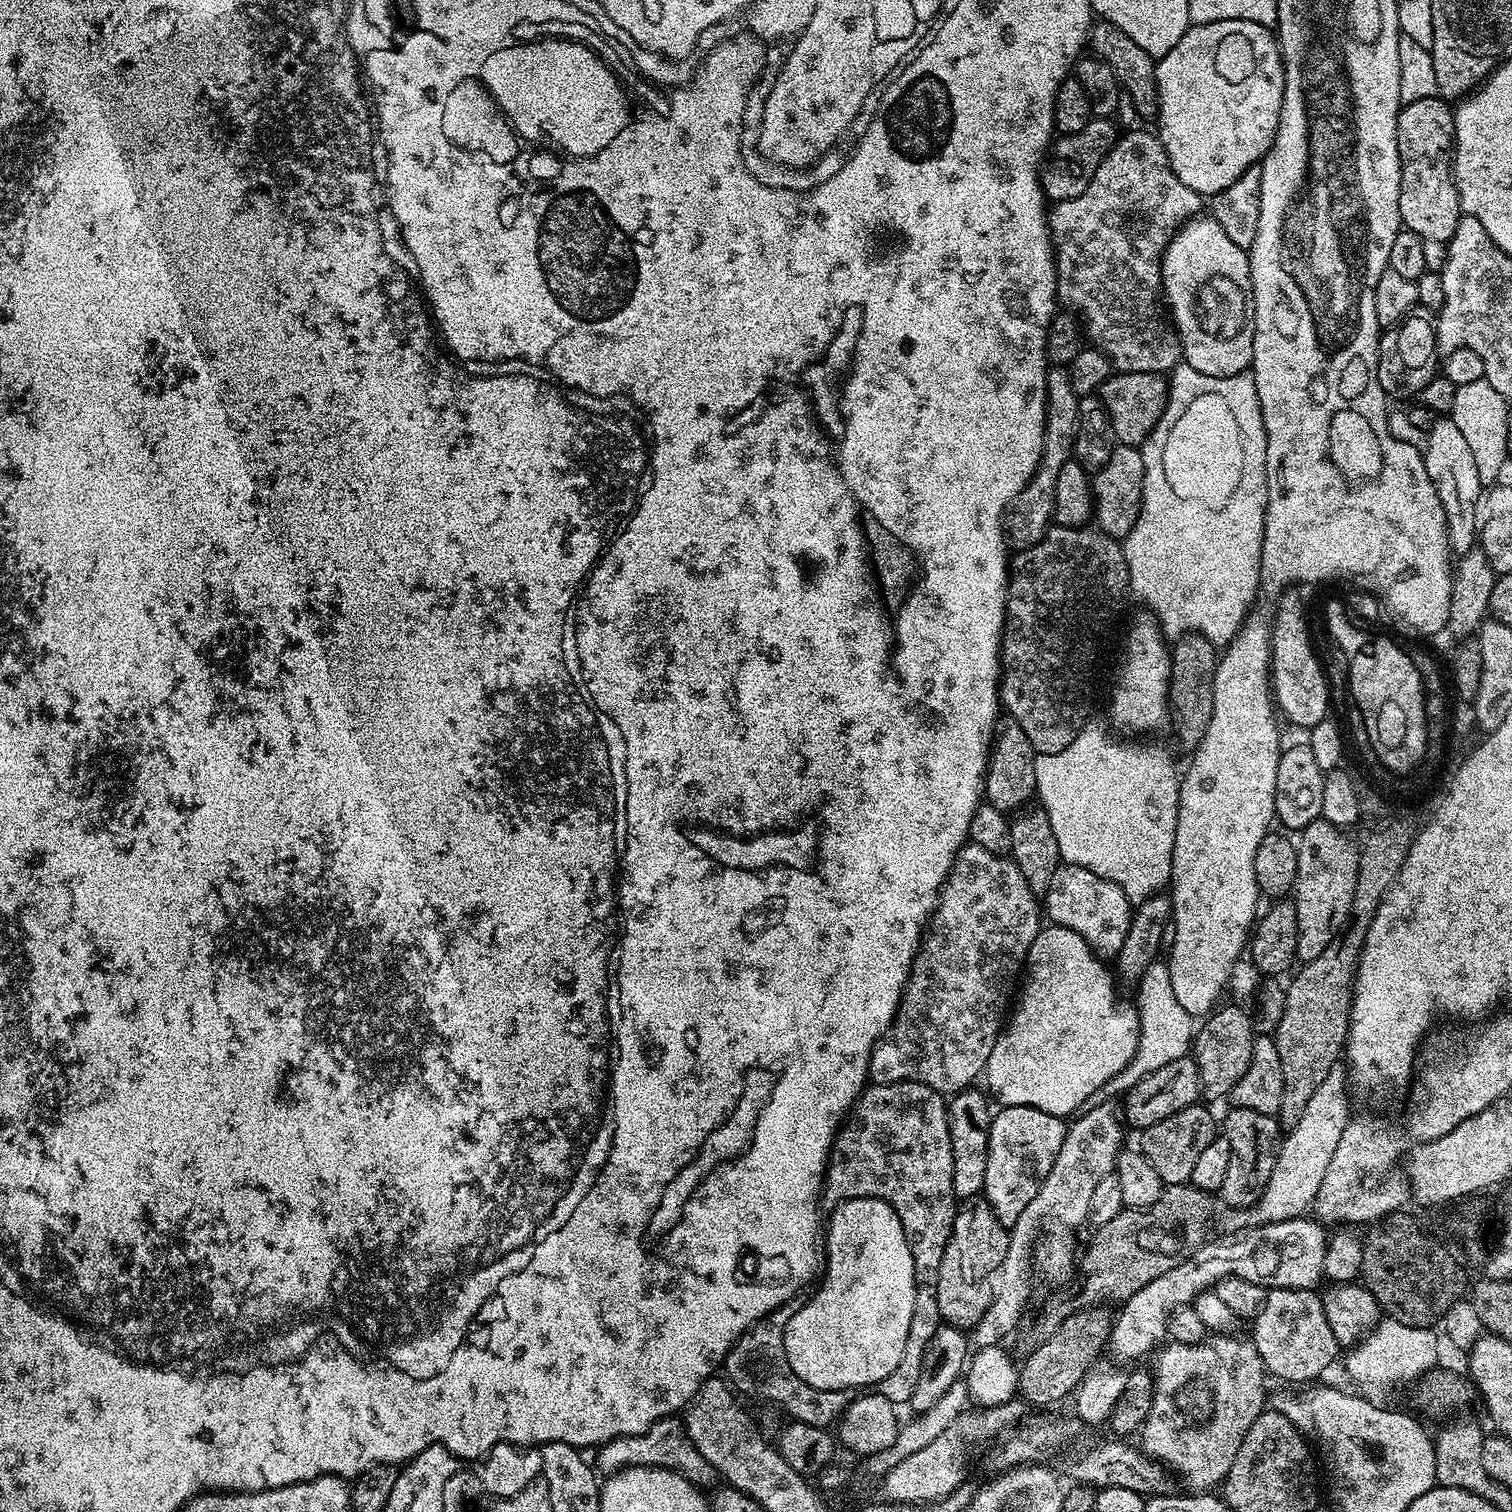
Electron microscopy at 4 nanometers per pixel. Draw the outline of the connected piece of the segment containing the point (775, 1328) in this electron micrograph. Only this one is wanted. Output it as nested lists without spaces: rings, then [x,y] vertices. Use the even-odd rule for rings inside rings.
[[[765,1318],[752,1325],[750,1331],[742,1333],[724,1359],[723,1371],[728,1371],[727,1379],[731,1387],[741,1397],[757,1396],[760,1400],[772,1400],[780,1408],[789,1412],[793,1421],[819,1428],[833,1425],[844,1413],[850,1403],[847,1391],[819,1392],[817,1388],[806,1386],[786,1362],[781,1362],[784,1355],[784,1330],[772,1318]]]

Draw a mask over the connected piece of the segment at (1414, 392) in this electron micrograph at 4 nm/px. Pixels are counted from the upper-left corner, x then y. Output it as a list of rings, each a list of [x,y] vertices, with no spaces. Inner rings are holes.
[[[1416,315],[1405,316],[1399,324],[1387,329],[1380,338],[1378,382],[1384,395],[1393,401],[1408,400],[1411,396],[1412,399],[1419,397],[1420,391],[1438,372],[1435,323],[1427,315],[1424,315],[1425,317]]]

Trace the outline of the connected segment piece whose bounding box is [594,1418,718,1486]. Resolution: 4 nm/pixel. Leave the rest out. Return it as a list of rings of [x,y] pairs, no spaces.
[[[676,1418],[654,1422],[650,1426],[650,1430],[637,1436],[614,1438],[610,1442],[599,1445],[596,1454],[594,1468],[604,1478],[614,1475],[621,1468],[650,1466],[651,1468],[669,1468],[675,1472],[681,1472],[687,1480],[697,1486],[712,1483],[715,1485],[718,1480],[718,1473],[714,1470],[714,1466],[710,1466],[710,1462],[706,1462],[706,1458],[702,1458],[702,1454],[698,1454],[698,1450],[692,1444],[683,1423]]]

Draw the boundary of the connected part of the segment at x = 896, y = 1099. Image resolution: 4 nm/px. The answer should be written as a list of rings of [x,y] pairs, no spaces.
[[[903,1080],[865,1087],[854,1116],[855,1112],[856,1120],[849,1119],[832,1141],[822,1192],[832,1206],[855,1196],[877,1196],[889,1203],[901,1219],[914,1260],[914,1312],[901,1361],[874,1390],[902,1406],[911,1401],[922,1370],[922,1354],[926,1354],[930,1338],[942,1327],[936,1293],[938,1266],[942,1266],[942,1254],[946,1254],[946,1242],[958,1211],[948,1110],[941,1093],[922,1082]]]

